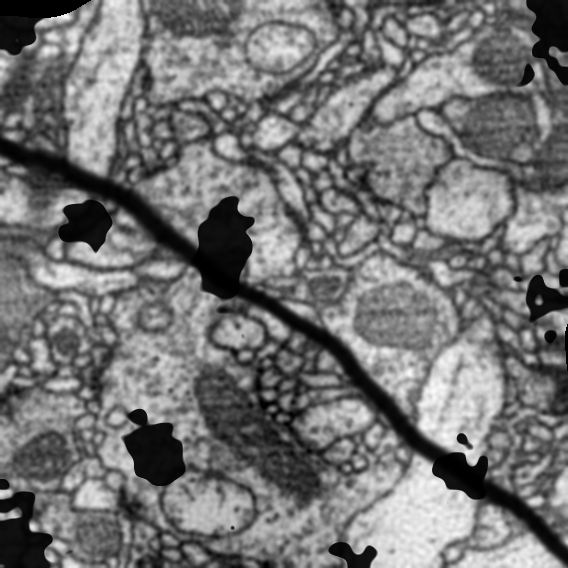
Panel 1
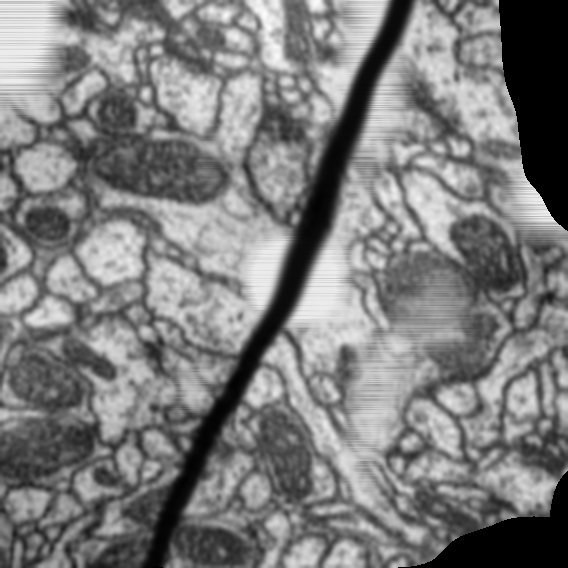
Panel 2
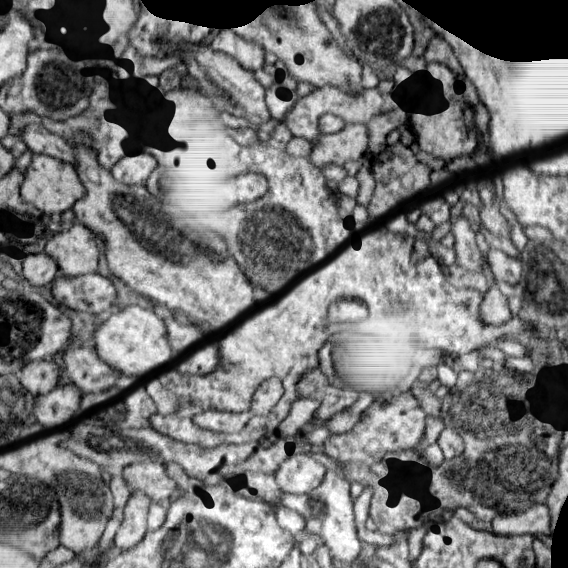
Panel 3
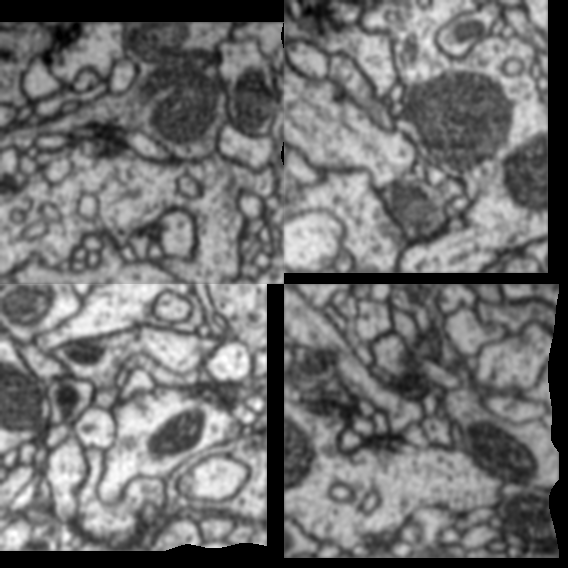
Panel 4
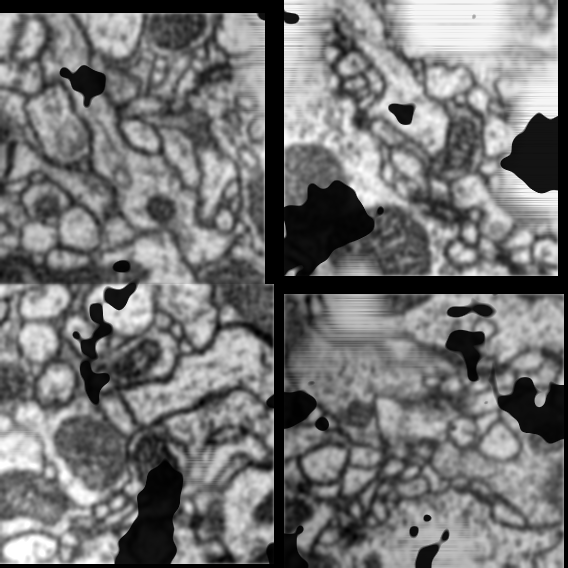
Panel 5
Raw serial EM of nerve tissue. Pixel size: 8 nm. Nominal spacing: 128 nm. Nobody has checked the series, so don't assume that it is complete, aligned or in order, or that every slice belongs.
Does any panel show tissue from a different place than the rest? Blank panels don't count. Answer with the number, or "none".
1

